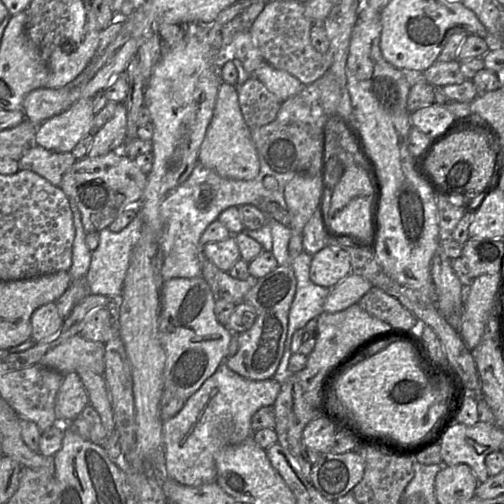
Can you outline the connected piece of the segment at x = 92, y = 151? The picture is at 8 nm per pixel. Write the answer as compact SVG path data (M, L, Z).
M125 101L117 103L113 116L93 132L93 139L86 156L97 157L111 151L121 151L127 139L127 108Z

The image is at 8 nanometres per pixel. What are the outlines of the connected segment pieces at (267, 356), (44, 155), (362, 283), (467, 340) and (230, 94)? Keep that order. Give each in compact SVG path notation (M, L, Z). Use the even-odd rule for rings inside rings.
M278 266L256 281L243 303L252 306L256 319L252 327L238 335L237 352L225 360L235 373L250 380L267 380L275 374L284 353L289 310L296 293L296 277L291 266Z
M42 146L28 147L19 159L19 170L30 170L59 186L64 174L73 166L77 159L71 152L55 152Z
M350 273L343 280L330 288L324 302L323 312L335 313L358 303L372 287L362 276Z
M498 272L484 274L475 278L470 286L466 287L459 334L470 351L479 344L484 333L492 312L492 301L498 280Z
M222 82L219 87L213 117L199 149L199 162L221 177L232 180L249 181L259 173L258 151L250 127L243 118L236 87L232 84Z

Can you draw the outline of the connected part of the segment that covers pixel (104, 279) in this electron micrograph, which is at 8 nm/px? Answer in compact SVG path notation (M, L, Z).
M138 208L134 220L122 231L114 233L109 228L99 231L99 244L92 252L90 267L85 277L89 293L106 296L112 301L120 298L131 255L141 236L142 227L143 219Z

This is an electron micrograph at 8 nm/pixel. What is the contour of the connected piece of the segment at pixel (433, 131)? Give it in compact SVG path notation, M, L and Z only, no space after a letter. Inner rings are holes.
M432 103L410 114L412 128L417 128L430 140L446 129L450 122L456 118L443 105Z

